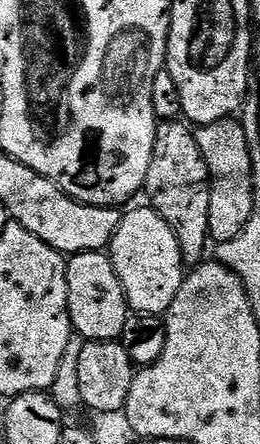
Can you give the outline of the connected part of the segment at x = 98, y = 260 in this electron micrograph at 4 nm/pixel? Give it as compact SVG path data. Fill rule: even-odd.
M75 253L66 262L70 327L83 342L116 341L121 338L128 316L124 287L109 256L101 253Z

